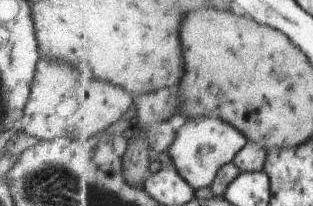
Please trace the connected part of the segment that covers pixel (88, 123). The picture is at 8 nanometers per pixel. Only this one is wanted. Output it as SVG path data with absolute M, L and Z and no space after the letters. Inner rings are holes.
M39 58L30 97L20 120L21 131L39 140L96 137L108 131L130 111L130 107L135 105L136 96L115 83L92 79L90 74L83 78L66 63Z

